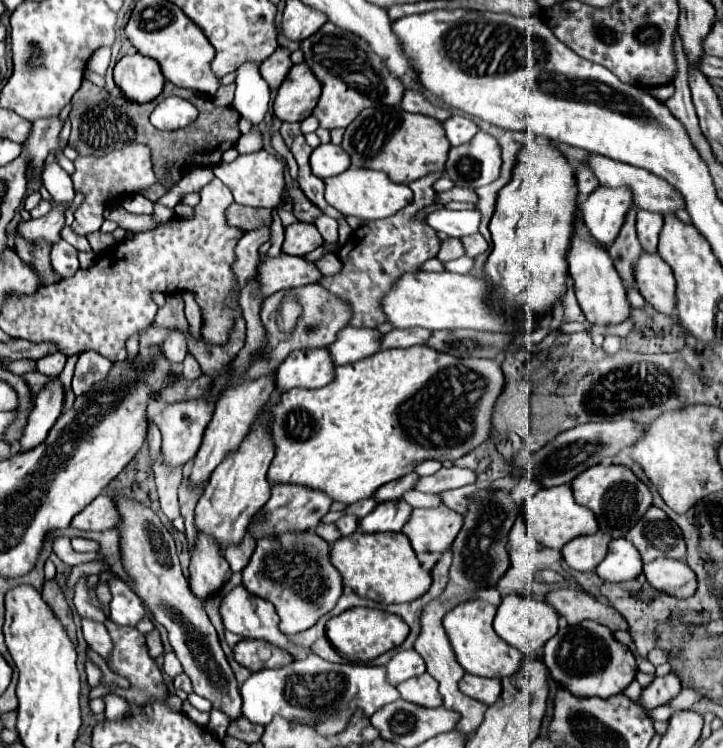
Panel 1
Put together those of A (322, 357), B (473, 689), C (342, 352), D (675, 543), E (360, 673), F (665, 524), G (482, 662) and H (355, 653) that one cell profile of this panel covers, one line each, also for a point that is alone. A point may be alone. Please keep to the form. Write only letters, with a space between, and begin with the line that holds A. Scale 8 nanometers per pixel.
A
B
C
D F
E
G
H

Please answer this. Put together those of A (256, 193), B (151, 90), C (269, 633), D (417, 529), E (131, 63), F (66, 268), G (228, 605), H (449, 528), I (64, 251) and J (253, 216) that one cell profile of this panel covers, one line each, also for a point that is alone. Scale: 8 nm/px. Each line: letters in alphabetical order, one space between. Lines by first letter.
A
B E
C G
D H
F I
J

